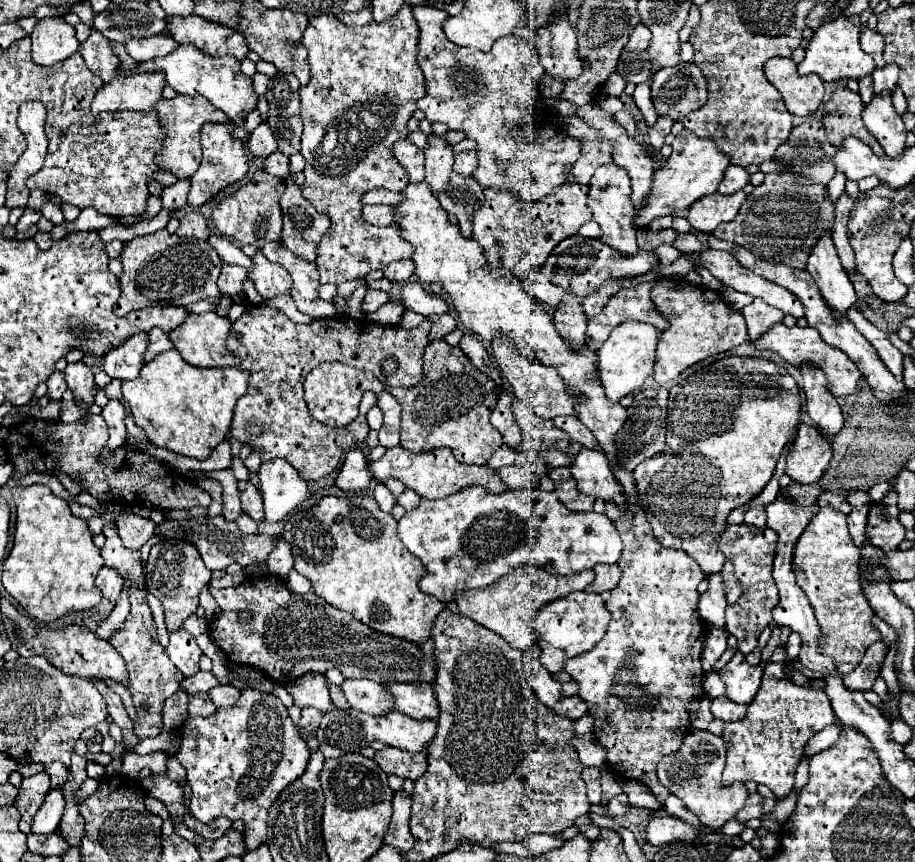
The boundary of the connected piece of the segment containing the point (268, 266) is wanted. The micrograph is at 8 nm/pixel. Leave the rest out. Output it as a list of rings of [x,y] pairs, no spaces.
[[[257,252],[253,258],[253,280],[255,280],[255,288],[263,298],[275,298],[275,296],[289,296],[291,294],[291,280],[289,280],[289,272],[279,266],[269,262],[261,252]]]

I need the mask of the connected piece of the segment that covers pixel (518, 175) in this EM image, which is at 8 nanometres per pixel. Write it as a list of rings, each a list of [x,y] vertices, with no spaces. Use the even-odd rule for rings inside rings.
[[[413,6],[415,20],[421,28],[419,38],[419,54],[417,62],[425,74],[425,96],[417,102],[417,108],[425,112],[429,122],[441,122],[449,130],[463,130],[469,140],[477,142],[476,154],[478,158],[477,170],[473,178],[481,184],[481,188],[493,188],[511,192],[521,200],[539,202],[543,200],[553,188],[567,182],[567,170],[577,162],[581,156],[581,142],[571,138],[561,126],[555,124],[555,116],[549,110],[541,110],[533,106],[539,96],[539,82],[545,76],[545,68],[541,68],[537,48],[519,36],[505,36],[497,40],[491,52],[477,52],[471,48],[463,48],[453,44],[443,34],[443,22],[449,18],[439,8],[429,6]],[[477,74],[491,76],[491,90],[483,86],[483,78],[479,80]],[[527,136],[533,136],[533,142],[527,142]]]

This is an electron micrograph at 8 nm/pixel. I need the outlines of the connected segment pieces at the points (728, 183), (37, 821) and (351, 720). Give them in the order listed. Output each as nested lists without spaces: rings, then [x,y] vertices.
[[[731,164],[725,172],[725,180],[721,182],[721,188],[717,192],[721,194],[735,194],[737,190],[743,190],[749,184],[749,172],[743,166]]]
[[[51,790],[45,796],[43,806],[37,810],[33,824],[31,824],[31,834],[51,834],[57,830],[61,822],[61,812],[63,812],[65,800],[61,800],[61,790]]]
[[[333,708],[323,714],[319,730],[317,730],[317,740],[319,740],[319,750],[323,752],[325,758],[339,758],[349,752],[359,752],[363,746],[369,746],[371,742],[379,740],[387,746],[397,746],[403,750],[419,752],[425,744],[433,740],[433,732],[437,728],[435,720],[411,720],[399,710],[391,710],[385,716],[369,716],[363,712],[357,712],[353,708],[349,710],[339,710]]]

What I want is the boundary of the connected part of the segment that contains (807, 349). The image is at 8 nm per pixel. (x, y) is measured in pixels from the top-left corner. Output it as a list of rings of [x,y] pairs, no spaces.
[[[775,324],[761,340],[755,340],[757,348],[769,348],[773,352],[777,352],[781,358],[785,358],[787,362],[791,362],[793,366],[799,366],[801,362],[813,362],[815,366],[819,366],[821,370],[825,370],[827,378],[829,378],[829,390],[833,392],[833,396],[849,396],[859,388],[859,380],[861,380],[861,372],[855,366],[855,362],[839,348],[829,346],[815,328],[787,328],[785,324]]]

